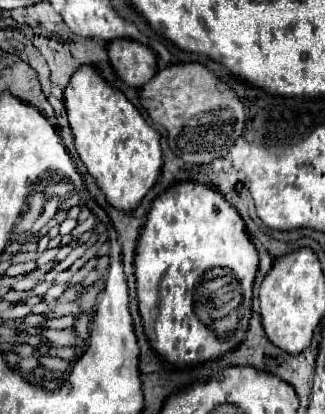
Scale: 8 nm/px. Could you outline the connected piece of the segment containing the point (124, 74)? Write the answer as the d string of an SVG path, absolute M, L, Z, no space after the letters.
M132 39L110 43L108 57L120 79L136 89L146 85L158 71L154 51Z

